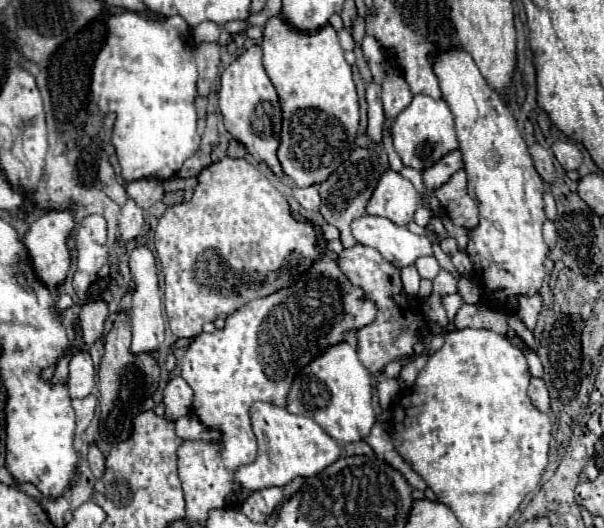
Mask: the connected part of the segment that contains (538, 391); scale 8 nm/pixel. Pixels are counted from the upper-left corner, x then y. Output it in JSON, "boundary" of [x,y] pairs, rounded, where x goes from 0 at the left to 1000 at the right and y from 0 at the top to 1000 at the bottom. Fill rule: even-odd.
{"boundary":[[[879,716],[876,754],[879,754],[879,761],[882,761],[882,769],[886,769],[889,777],[909,780],[909,742],[906,742],[906,731],[899,727],[899,720]]]}

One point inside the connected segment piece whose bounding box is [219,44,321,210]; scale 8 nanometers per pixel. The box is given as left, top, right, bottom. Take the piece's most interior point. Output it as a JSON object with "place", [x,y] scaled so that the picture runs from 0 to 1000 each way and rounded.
{"place":[416,216]}

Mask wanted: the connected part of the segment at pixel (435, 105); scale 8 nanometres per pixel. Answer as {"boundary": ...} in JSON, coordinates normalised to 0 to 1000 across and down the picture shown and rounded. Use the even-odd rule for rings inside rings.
{"boundary":[[[690,178],[684,186],[684,193],[654,223],[647,258],[651,258],[654,288],[664,295],[667,311],[677,318],[687,318],[694,326],[707,322],[710,314],[724,311],[737,292],[760,280],[750,216],[743,208],[740,193],[720,189],[720,186],[700,182],[700,178]]]}

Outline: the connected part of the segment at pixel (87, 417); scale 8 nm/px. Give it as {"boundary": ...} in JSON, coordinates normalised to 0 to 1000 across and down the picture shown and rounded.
{"boundary":[[[141,750],[134,758],[121,758],[121,777],[127,784],[127,811],[124,822],[137,822],[141,811],[147,807],[154,784],[157,784],[157,769],[161,769],[161,754],[157,750]]]}

